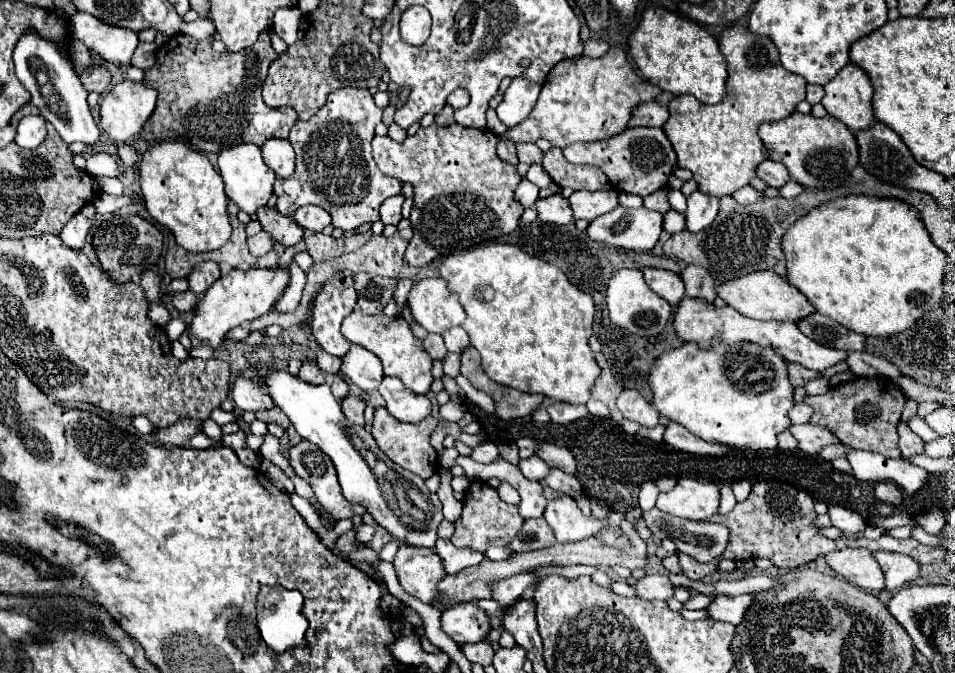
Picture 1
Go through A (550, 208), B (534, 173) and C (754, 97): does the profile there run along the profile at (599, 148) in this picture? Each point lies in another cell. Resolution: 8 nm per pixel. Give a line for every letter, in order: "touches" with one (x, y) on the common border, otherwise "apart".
A: apart
B: apart
C: touches (671, 143)

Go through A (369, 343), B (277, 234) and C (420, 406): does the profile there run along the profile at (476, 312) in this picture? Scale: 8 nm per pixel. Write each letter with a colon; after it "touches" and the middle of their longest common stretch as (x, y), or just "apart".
A: apart
B: apart
C: apart

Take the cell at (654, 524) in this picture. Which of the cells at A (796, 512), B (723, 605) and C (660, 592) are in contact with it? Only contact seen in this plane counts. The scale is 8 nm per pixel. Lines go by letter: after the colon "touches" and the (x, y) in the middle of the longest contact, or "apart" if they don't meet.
A: touches (716, 556)
B: apart
C: apart

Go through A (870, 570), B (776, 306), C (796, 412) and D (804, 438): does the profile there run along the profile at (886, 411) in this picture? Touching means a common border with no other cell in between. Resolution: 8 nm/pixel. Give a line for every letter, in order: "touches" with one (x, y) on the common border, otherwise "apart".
A: apart
B: apart
C: touches (811, 408)
D: touches (827, 429)

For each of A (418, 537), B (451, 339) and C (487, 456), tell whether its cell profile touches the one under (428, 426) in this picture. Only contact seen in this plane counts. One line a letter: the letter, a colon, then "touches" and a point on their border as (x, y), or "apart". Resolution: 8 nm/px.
A: touches (392, 460)
B: apart
C: apart

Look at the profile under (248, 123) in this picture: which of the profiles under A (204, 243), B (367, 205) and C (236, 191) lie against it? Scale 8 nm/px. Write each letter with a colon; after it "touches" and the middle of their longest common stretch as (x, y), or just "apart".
A: touches (179, 142)
B: touches (291, 129)
C: touches (240, 144)

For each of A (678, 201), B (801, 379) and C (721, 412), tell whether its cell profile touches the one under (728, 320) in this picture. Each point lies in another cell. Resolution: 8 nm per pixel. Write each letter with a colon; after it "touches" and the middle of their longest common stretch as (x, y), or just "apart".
A: apart
B: touches (804, 366)
C: touches (738, 342)

